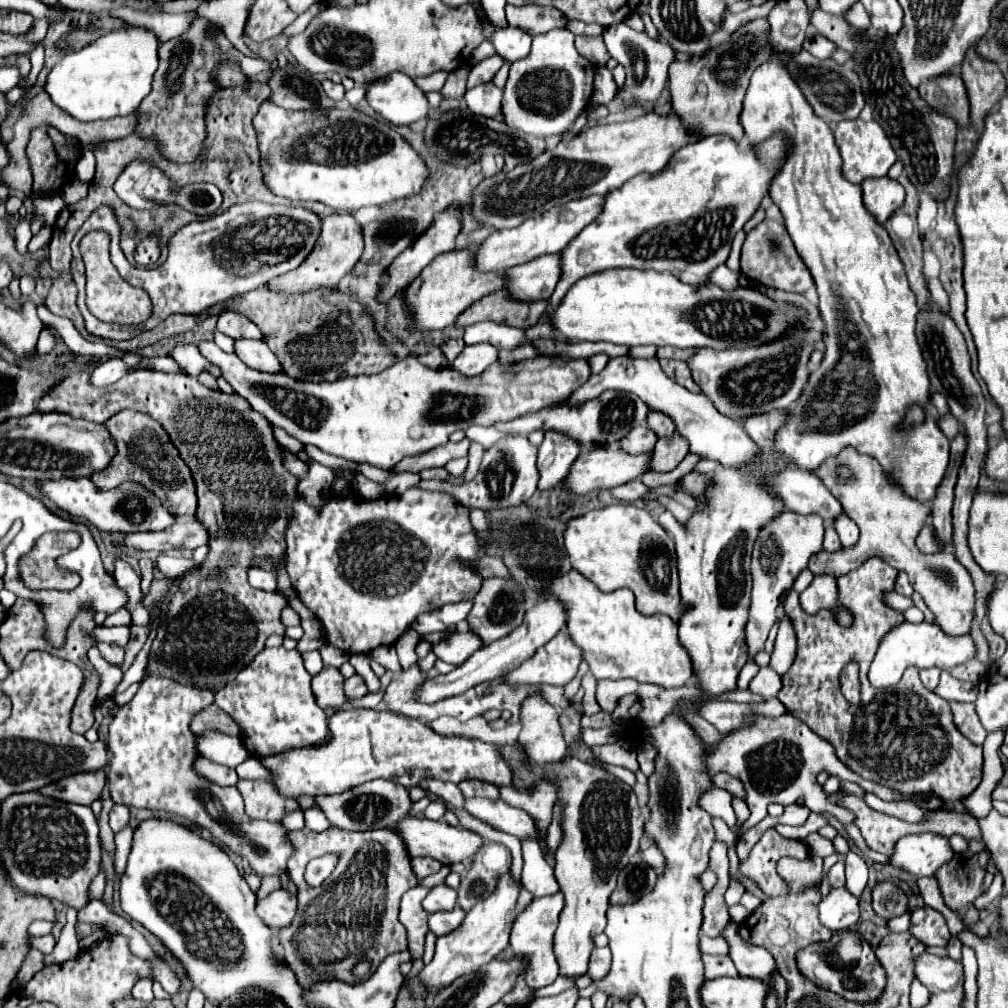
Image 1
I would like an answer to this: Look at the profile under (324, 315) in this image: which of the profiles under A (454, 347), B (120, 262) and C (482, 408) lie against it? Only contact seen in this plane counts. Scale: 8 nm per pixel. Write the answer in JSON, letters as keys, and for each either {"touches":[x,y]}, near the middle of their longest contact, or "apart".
{"A":"apart","B":{"touches":[246,292]},"C":{"touches":[368,373]}}

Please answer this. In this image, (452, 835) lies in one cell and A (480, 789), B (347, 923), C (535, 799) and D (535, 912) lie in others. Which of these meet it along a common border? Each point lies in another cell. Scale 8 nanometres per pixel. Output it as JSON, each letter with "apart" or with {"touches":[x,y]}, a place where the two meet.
{"A":"apart","B":{"touches":[401,841]},"C":"apart","D":"apart"}

